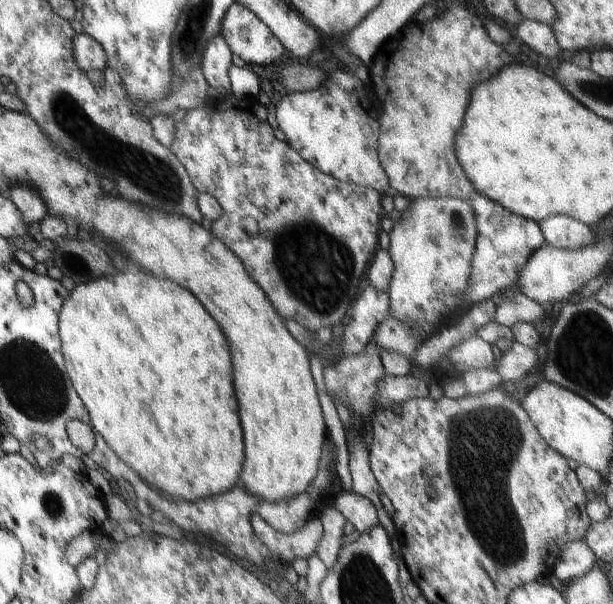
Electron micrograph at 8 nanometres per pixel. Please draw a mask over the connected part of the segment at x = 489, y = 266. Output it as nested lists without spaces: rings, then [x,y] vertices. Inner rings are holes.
[[[477,192],[471,193],[468,200],[474,210],[476,239],[470,262],[470,287],[460,303],[460,308],[470,308],[475,303],[495,296],[497,292],[504,293],[511,288],[516,284],[518,274],[529,257],[547,244],[538,222],[509,212],[499,203]]]

